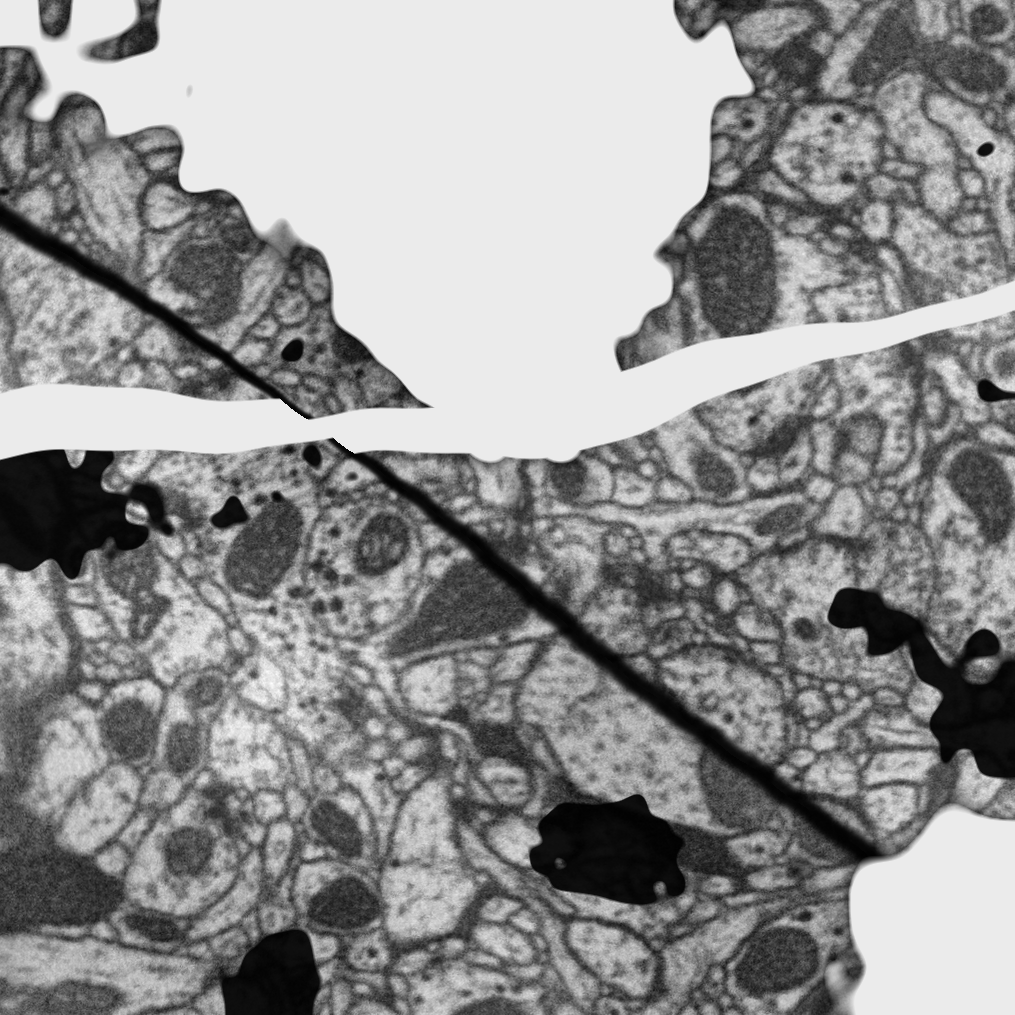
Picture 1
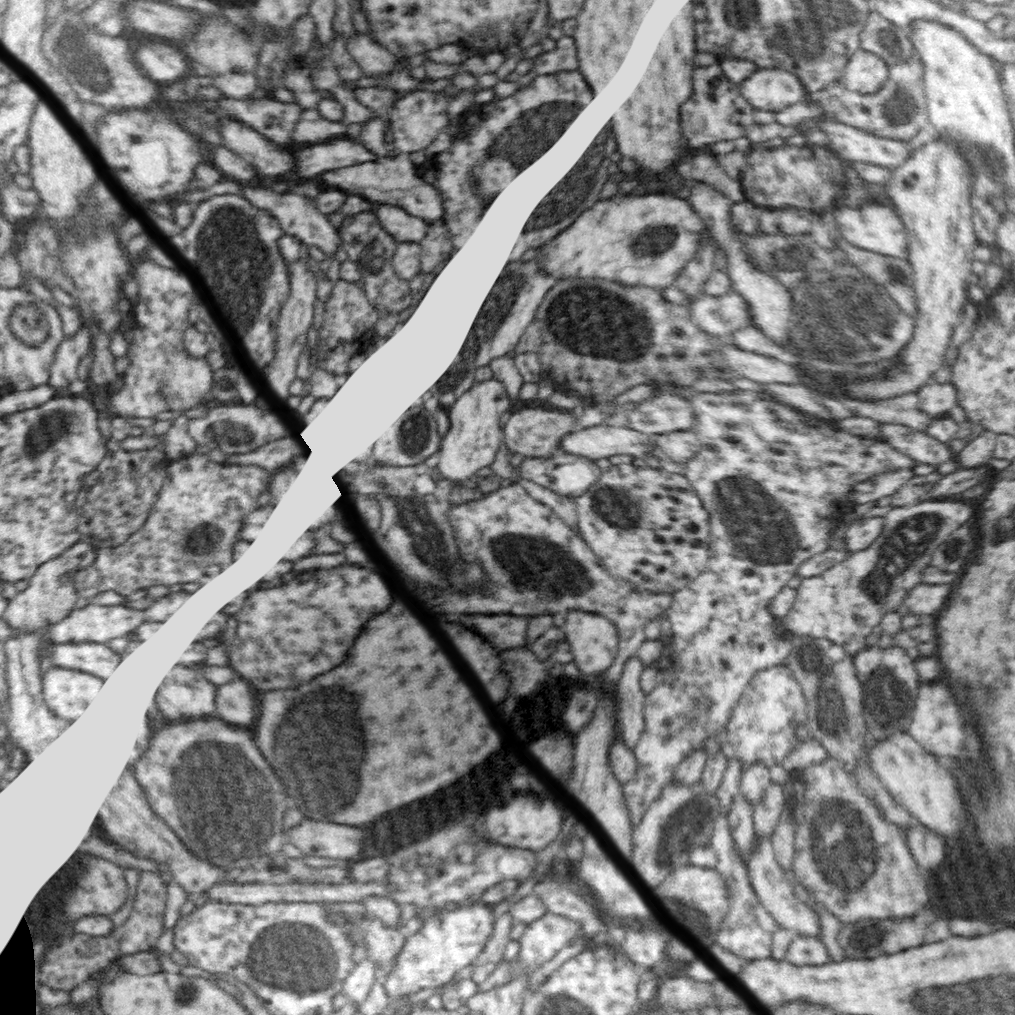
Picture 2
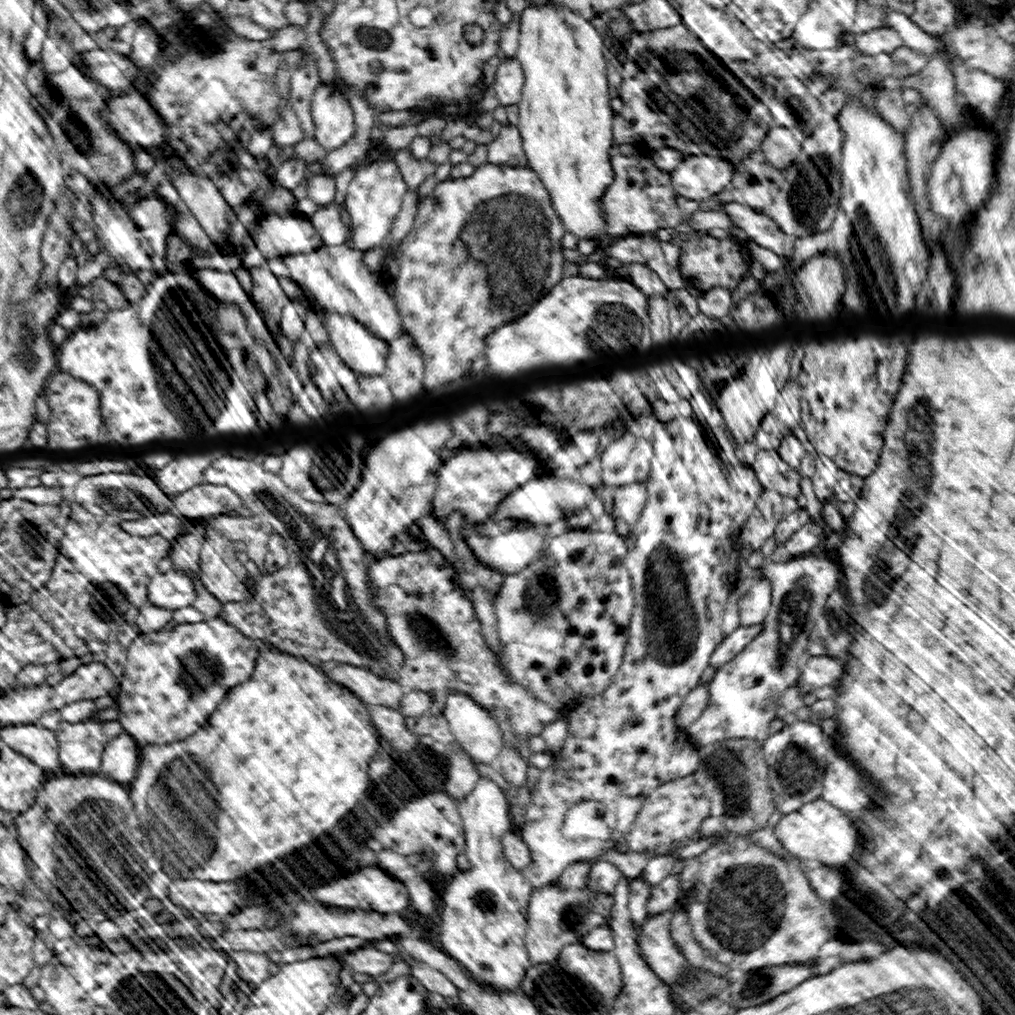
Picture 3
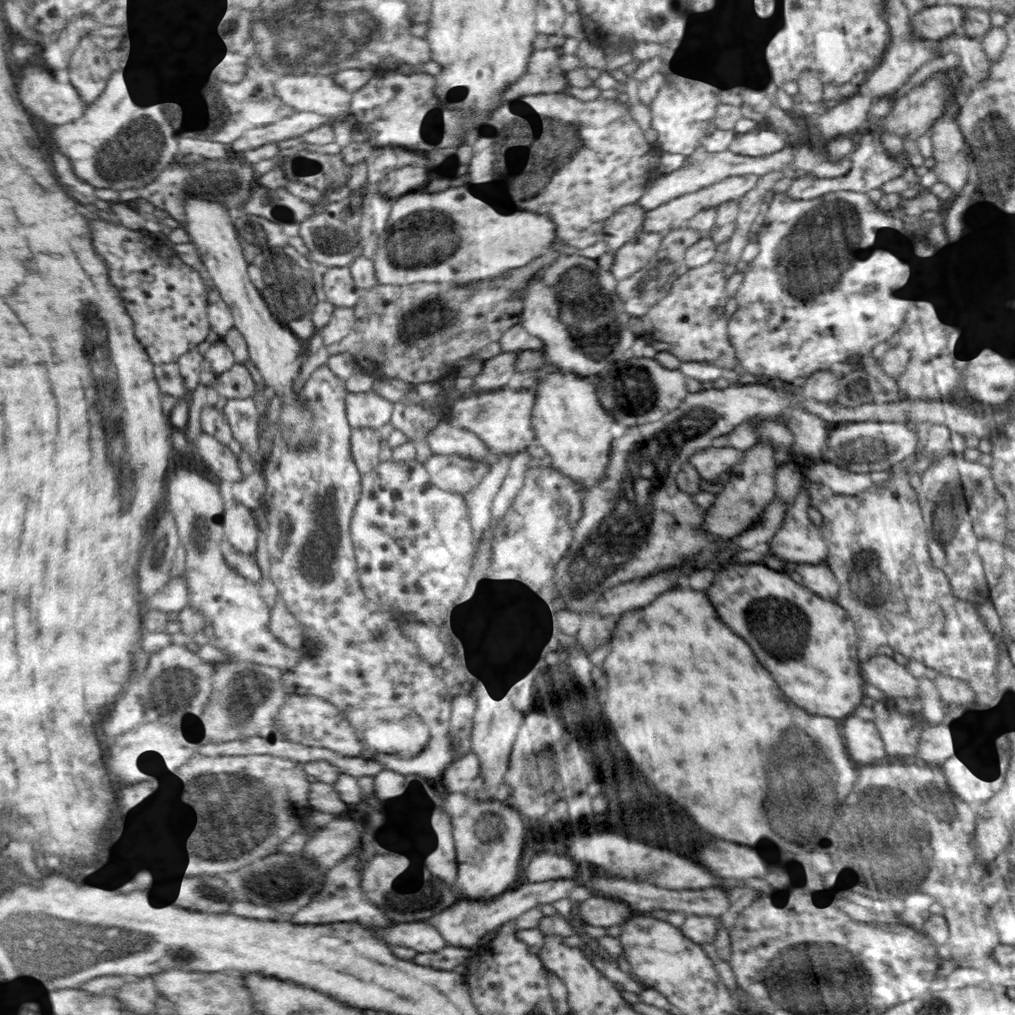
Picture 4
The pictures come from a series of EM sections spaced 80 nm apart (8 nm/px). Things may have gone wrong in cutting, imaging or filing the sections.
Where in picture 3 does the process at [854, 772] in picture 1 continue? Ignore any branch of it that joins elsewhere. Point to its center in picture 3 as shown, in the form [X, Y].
[81, 748]

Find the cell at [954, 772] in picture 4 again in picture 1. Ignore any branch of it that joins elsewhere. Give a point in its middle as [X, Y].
[891, 808]

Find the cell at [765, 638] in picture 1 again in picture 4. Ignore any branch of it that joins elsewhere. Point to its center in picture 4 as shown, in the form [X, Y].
[801, 541]

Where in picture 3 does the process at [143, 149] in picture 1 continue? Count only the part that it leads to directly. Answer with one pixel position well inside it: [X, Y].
[761, 230]

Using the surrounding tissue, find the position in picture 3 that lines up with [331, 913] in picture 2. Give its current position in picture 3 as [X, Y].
[190, 968]

